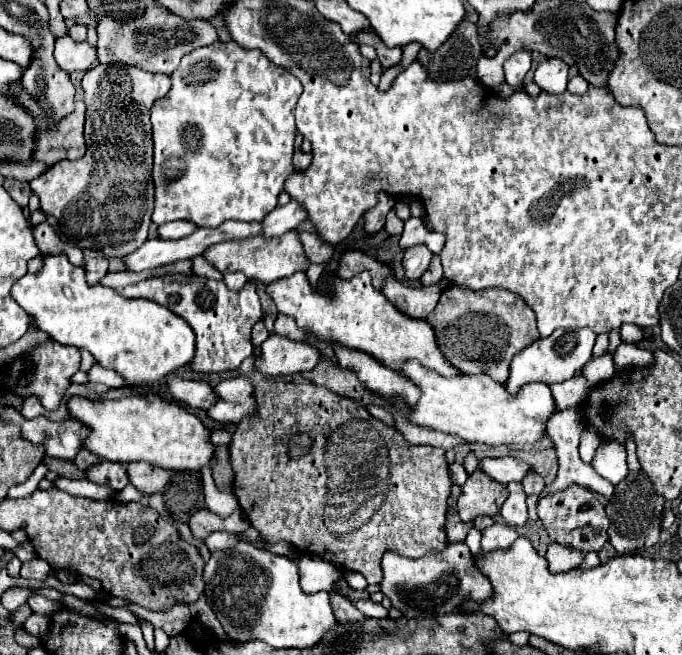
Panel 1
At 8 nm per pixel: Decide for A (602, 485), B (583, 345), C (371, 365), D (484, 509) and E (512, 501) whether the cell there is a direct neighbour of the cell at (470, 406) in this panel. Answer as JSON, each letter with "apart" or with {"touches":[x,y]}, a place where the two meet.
{"A":{"touches":[546,421]},"B":{"touches":[524,385]},"C":{"touches":[401,395]},"D":"apart","E":"apart"}

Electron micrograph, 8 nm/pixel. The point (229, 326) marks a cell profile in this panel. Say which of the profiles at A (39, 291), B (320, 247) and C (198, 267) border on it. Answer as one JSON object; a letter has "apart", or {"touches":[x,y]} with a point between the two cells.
{"A":{"touches":[169,311]},"B":"apart","C":{"touches":[207,277]}}

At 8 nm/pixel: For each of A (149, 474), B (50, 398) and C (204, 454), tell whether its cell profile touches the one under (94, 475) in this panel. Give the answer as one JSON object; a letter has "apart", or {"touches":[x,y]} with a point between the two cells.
{"A":{"touches":[126,474]},"B":"apart","C":{"touches":[113,461]}}

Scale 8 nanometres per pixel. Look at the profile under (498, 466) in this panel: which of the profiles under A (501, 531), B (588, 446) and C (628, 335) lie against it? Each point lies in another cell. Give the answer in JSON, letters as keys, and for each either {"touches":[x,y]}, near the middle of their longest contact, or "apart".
{"A":"apart","B":"apart","C":"apart"}

